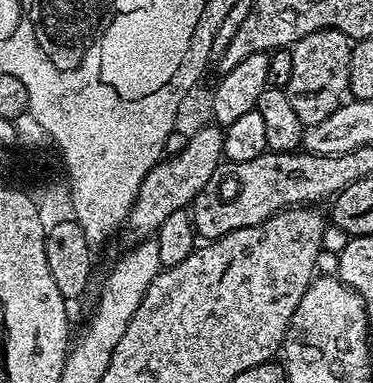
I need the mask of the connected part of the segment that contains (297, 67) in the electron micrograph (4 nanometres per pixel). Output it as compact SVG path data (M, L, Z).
M326 28L301 38L290 49L291 73L285 91L289 103L293 105L293 111L305 126L325 122L325 118L329 118L329 114L333 114L333 110L344 103L349 92L347 83L352 47L350 36Z

